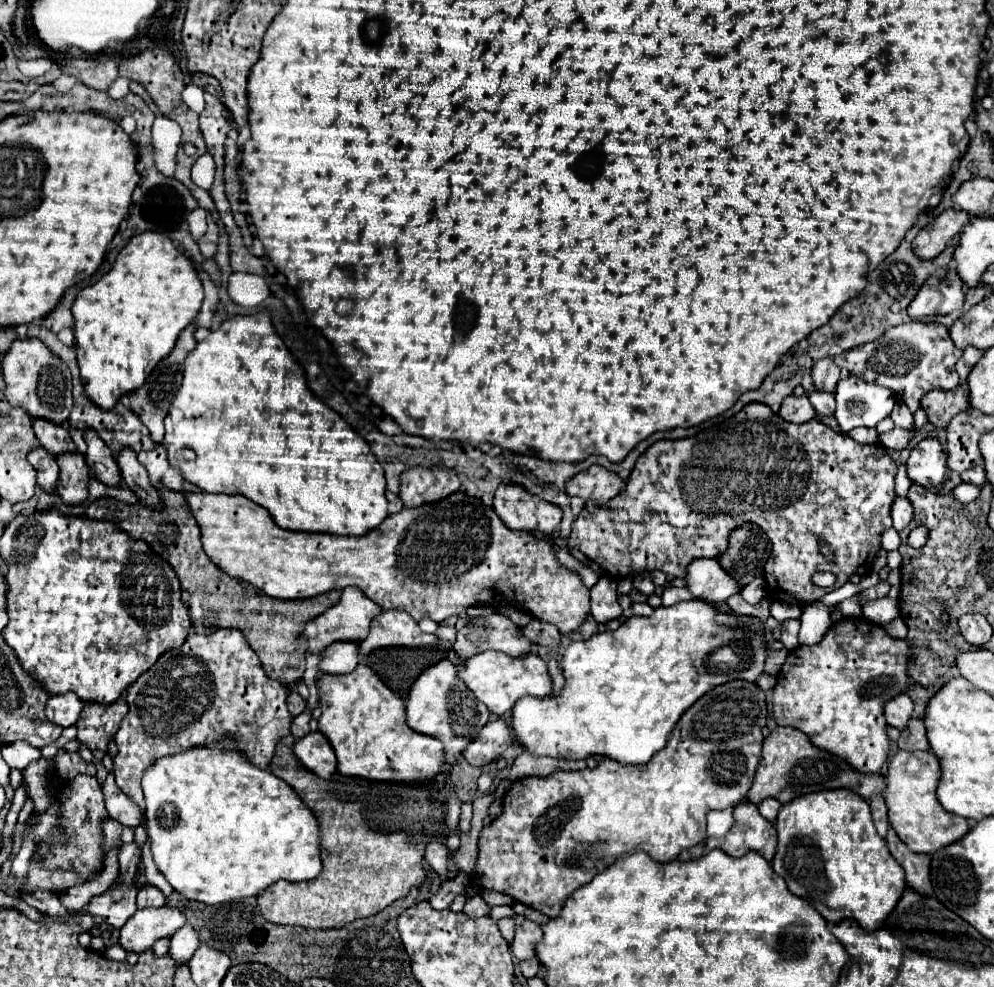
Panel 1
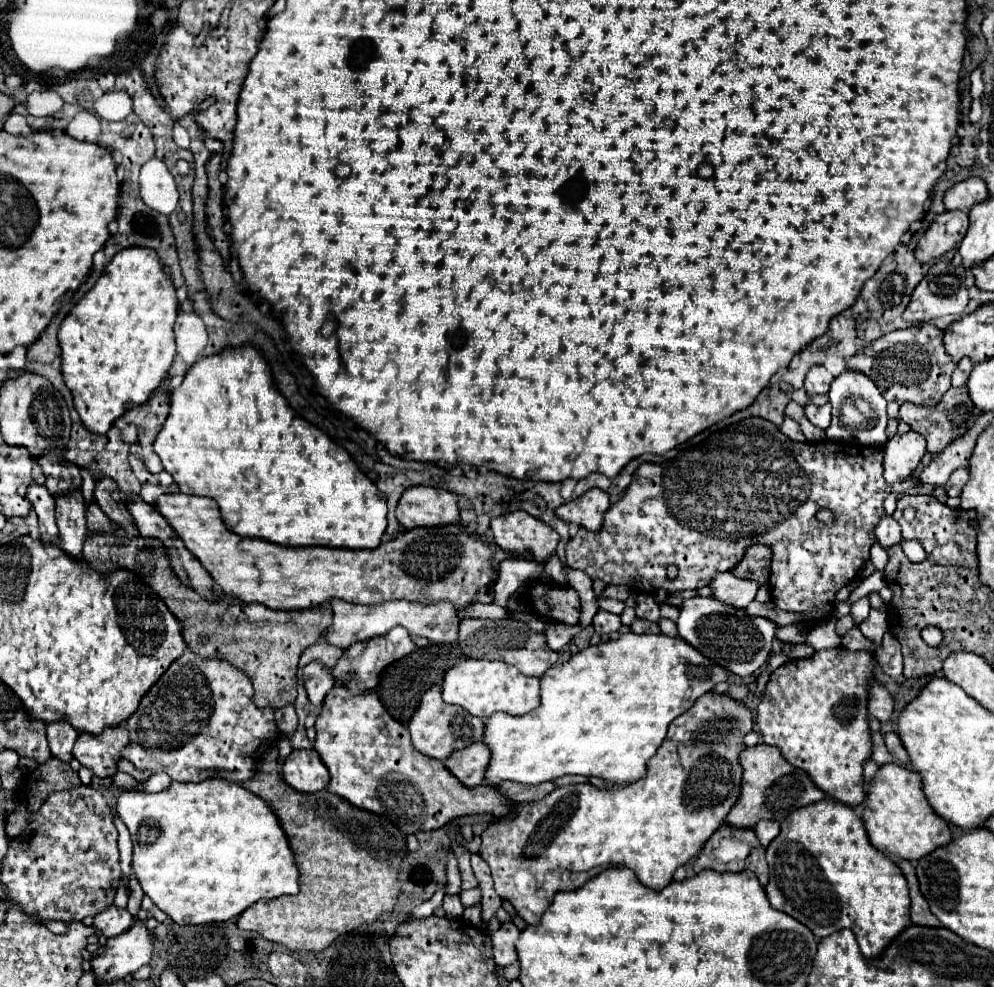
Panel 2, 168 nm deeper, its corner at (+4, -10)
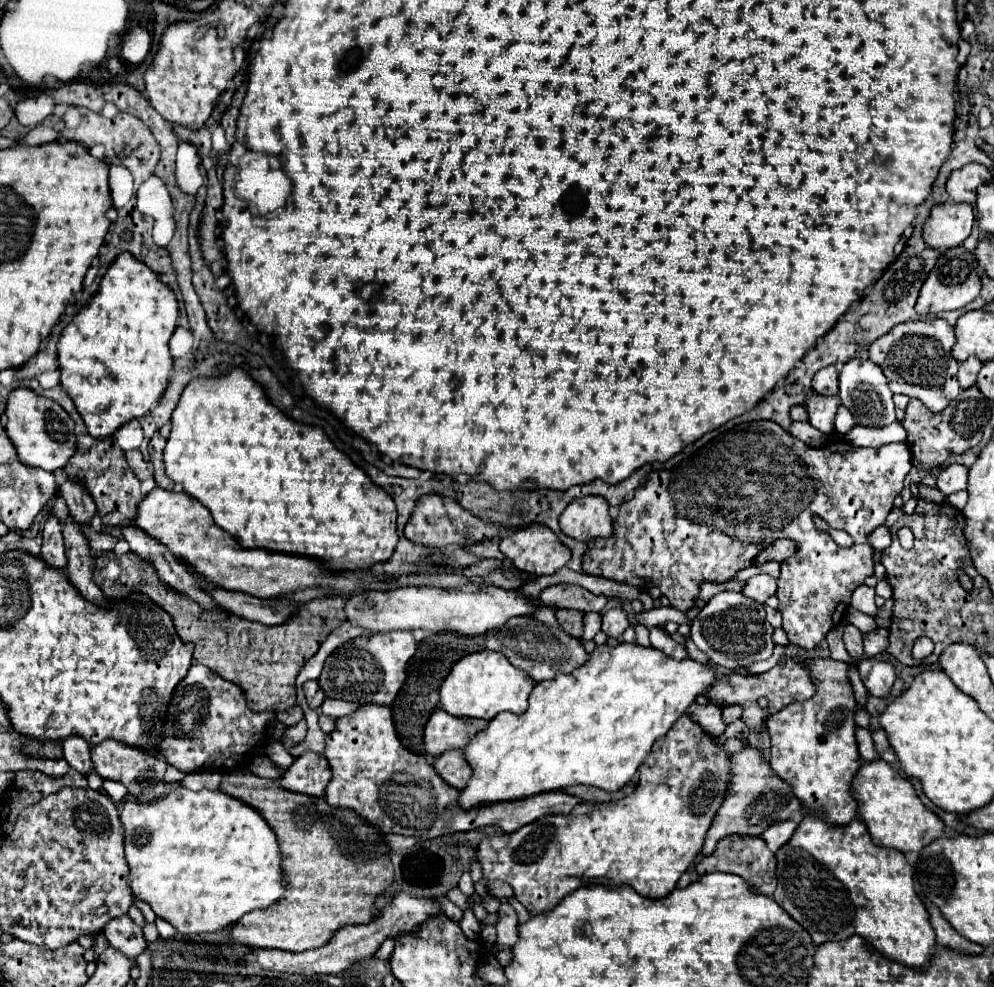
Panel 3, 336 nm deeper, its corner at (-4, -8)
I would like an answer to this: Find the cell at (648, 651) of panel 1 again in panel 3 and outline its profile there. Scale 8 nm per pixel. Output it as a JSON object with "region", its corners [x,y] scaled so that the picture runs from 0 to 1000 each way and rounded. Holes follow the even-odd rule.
{"region":[[[630,650],[620,657],[612,652],[602,655],[594,663],[594,669],[575,683],[559,683],[559,687],[539,693],[533,703],[533,715],[527,723],[517,725],[513,721],[505,721],[491,732],[487,742],[479,744],[475,752],[471,752],[467,768],[475,778],[475,788],[463,802],[459,815],[467,821],[475,821],[497,813],[527,811],[577,794],[620,802],[636,790],[660,748],[668,746],[700,709],[700,703],[712,699],[718,689],[720,681],[714,673],[704,673],[694,667],[682,671],[660,657]]]}

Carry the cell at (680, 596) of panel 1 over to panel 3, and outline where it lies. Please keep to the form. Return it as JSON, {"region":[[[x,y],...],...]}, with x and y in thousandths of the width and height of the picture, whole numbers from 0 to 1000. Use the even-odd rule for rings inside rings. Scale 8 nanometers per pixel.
{"region":[[[724,600],[720,602],[696,628],[696,650],[714,665],[714,671],[742,679],[761,669],[773,669],[779,659],[777,650],[779,636],[771,628],[769,614],[761,608],[742,602],[742,600]]]}

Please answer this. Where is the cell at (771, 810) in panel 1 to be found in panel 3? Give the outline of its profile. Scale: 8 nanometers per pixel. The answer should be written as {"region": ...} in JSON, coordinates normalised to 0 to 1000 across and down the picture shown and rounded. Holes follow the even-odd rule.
{"region":[[[799,831],[781,833],[781,835],[777,835],[777,837],[773,837],[773,839],[769,841],[767,849],[771,851],[771,855],[773,855],[773,859],[775,859],[777,863],[783,863],[783,859],[789,857],[789,855],[797,849],[801,837],[803,837],[803,835],[801,835]]]}

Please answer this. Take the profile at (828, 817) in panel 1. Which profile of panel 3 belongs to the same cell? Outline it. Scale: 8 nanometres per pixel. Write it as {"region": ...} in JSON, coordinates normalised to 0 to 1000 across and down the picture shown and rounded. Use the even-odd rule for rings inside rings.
{"region":[[[809,827],[809,831],[803,835],[797,851],[787,857],[783,863],[781,863],[781,869],[783,869],[783,879],[781,879],[781,890],[783,890],[783,898],[777,906],[777,910],[809,940],[813,942],[813,946],[817,948],[817,954],[821,958],[829,956],[829,954],[841,954],[841,952],[849,952],[849,950],[855,950],[857,946],[863,946],[867,948],[871,954],[875,954],[885,967],[889,967],[891,971],[899,973],[899,975],[905,975],[905,977],[911,977],[911,979],[918,979],[918,981],[926,981],[930,977],[934,977],[934,971],[938,971],[938,963],[942,963],[942,946],[936,938],[936,932],[934,932],[934,922],[930,920],[928,912],[922,908],[920,904],[920,883],[918,883],[918,877],[911,873],[909,865],[903,863],[903,861],[897,861],[897,859],[881,859],[875,845],[873,845],[873,839],[869,837],[867,831],[857,831],[855,835],[851,837],[835,837],[831,835],[829,831],[825,829],[819,829],[819,827]]]}

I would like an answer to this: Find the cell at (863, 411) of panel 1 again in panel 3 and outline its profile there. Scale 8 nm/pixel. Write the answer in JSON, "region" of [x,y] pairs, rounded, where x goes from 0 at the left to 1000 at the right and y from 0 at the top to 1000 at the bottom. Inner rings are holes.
{"region":[[[857,363],[849,369],[849,373],[845,377],[845,405],[859,419],[859,424],[865,432],[883,434],[883,432],[893,432],[893,430],[901,428],[899,407],[897,407],[897,397],[893,393],[893,385],[887,379],[885,371],[879,369],[877,365]]]}

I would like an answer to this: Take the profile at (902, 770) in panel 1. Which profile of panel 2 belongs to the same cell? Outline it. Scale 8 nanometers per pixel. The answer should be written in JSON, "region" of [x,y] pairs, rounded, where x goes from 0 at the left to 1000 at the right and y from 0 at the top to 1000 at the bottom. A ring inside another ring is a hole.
{"region":[[[905,774],[885,776],[873,800],[869,835],[879,859],[907,871],[926,871],[934,863],[940,863],[958,851],[954,833],[940,825],[928,802],[928,786]]]}

